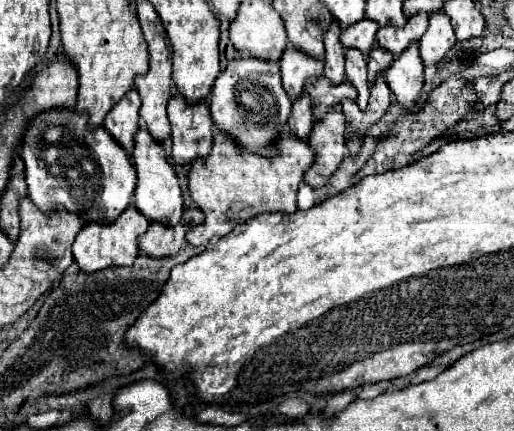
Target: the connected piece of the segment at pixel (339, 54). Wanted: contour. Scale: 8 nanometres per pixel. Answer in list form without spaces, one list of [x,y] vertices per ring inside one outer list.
[[[332,20],[328,32],[324,34],[324,46],[326,46],[324,76],[334,84],[340,84],[344,80],[344,48],[340,46],[338,36],[340,36],[340,26],[336,26],[336,20]]]

